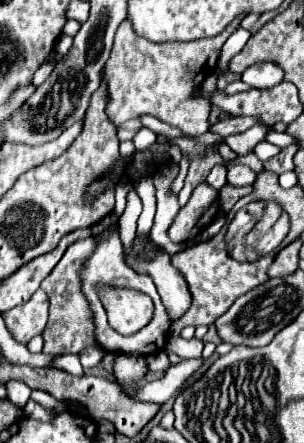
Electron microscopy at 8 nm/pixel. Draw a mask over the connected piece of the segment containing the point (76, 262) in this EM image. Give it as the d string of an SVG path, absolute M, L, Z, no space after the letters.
M89 237L83 241L73 243L63 259L57 263L57 267L49 273L49 277L41 283L41 287L47 291L49 301L51 301L51 309L49 309L49 323L43 331L43 339L45 339L45 353L53 353L53 355L63 355L63 353L73 353L79 355L83 349L87 347L101 347L105 351L101 365L107 373L113 375L113 365L117 359L117 353L107 351L97 339L95 339L95 321L93 321L93 311L91 311L91 303L87 301L87 297L83 295L83 285L81 285L81 271L85 267L85 261L93 255L93 251L97 249L99 239L97 237Z

